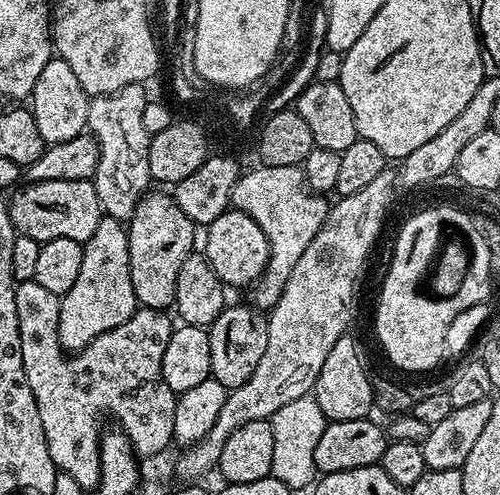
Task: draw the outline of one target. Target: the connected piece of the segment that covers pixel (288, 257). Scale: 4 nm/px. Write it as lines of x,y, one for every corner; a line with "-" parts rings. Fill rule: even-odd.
267,164
257,167
252,169
251,172
243,171
239,175
236,186
232,190
230,203
237,211
243,212
248,218
252,218
252,222
256,222
256,226
260,226
260,230
264,230
264,234
270,243
270,261
264,270
264,274
252,288
252,293
254,292
253,307
259,310
269,310
281,298
284,286
288,282
288,274
292,274
292,266
296,266
296,262
300,262
300,254
304,254
304,250
308,250
308,242
312,242
312,238
316,238
320,226
324,226
331,205
326,204
327,197
325,195
310,190
301,167
268,166

